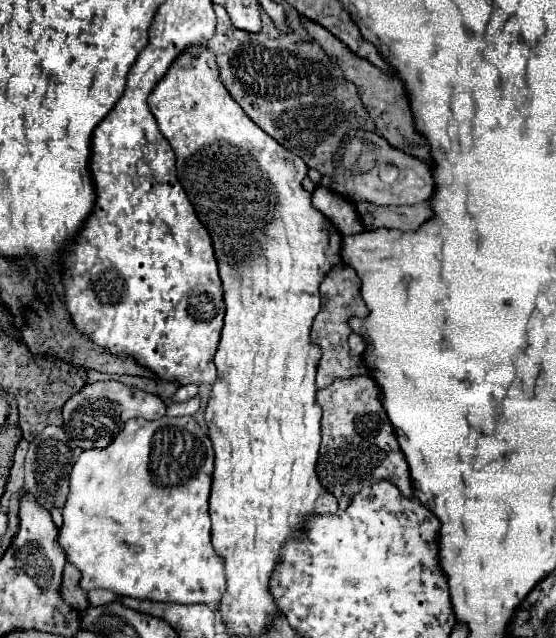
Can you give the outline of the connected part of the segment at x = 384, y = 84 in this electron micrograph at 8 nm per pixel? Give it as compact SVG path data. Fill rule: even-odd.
M301 18L305 30L323 46L323 52L329 54L329 58L335 60L335 64L343 70L343 76L353 82L357 86L357 92L367 108L367 112L371 114L379 134L395 148L399 150L405 150L407 154L413 154L415 158L419 160L425 160L429 162L429 144L425 142L423 136L419 136L415 130L413 130L413 116L411 116L411 110L409 110L409 102L405 98L405 92L403 92L403 86L399 82L399 78L395 76L389 76L387 72L375 68L371 62L355 56L339 38L335 38L329 30L323 30L323 26L315 24L315 22L309 22L309 18Z

